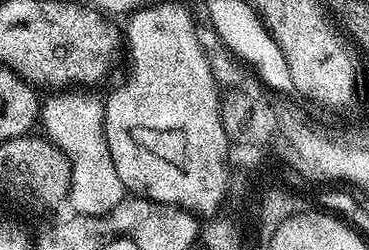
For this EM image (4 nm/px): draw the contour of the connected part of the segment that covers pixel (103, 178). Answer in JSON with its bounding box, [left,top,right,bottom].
[38,93,126,214]

